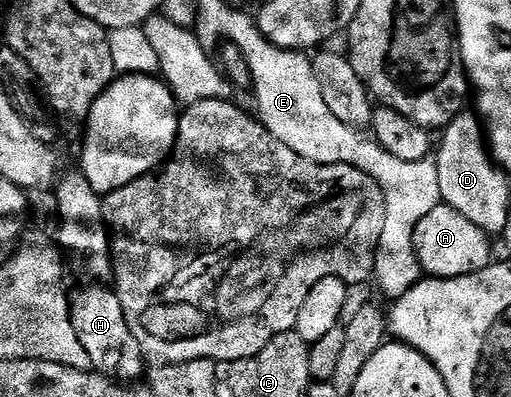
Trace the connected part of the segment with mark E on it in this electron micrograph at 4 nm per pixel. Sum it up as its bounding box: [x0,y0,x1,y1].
[250,47,442,300]

